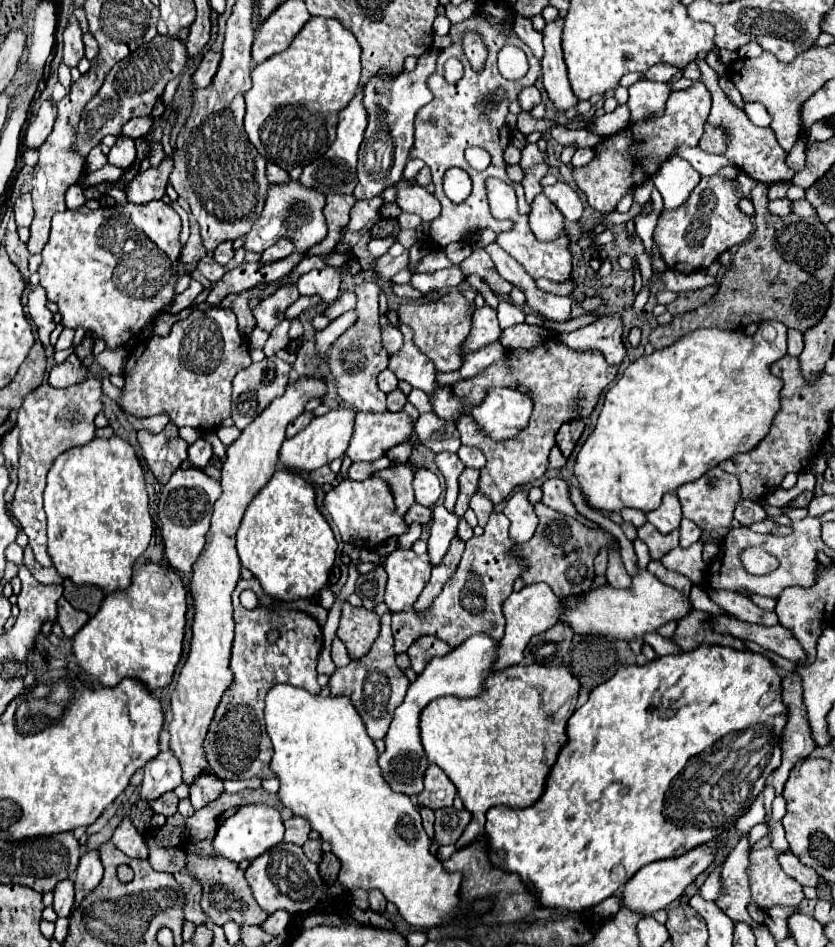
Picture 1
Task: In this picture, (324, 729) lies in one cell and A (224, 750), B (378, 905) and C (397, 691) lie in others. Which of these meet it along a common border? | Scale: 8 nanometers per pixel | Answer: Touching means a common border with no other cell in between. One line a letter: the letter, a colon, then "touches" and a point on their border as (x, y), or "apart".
A: touches (264, 717)
B: touches (379, 891)
C: touches (357, 713)

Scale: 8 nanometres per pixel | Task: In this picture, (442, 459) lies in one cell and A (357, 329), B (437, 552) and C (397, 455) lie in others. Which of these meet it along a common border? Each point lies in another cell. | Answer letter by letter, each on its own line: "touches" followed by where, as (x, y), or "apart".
A: apart
B: touches (446, 508)
C: apart

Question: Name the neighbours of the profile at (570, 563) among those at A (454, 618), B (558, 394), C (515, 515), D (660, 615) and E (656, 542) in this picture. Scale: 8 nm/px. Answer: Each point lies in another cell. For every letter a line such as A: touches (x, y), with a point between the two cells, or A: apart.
A: touches (523, 559)
B: apart
C: touches (535, 528)
D: touches (571, 596)
E: apart

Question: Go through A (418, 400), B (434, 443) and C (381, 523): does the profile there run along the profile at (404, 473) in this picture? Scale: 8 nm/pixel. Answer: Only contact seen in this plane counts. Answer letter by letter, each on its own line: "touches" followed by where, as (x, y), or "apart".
A: apart
B: apart
C: touches (390, 494)

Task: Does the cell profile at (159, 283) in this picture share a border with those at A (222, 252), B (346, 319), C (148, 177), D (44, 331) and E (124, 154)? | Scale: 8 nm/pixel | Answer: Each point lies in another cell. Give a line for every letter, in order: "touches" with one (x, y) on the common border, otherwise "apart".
A: apart
B: apart
C: touches (143, 204)
D: touches (45, 292)
E: apart

